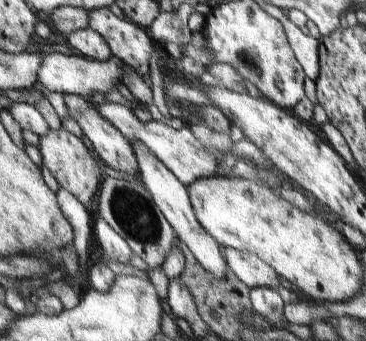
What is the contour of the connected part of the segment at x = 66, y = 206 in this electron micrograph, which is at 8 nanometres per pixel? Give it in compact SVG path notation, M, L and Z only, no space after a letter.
M58 190L54 194L54 200L56 200L56 206L58 206L60 214L68 222L68 226L72 226L74 250L78 252L78 256L86 256L88 248L92 246L92 240L88 240L90 238L90 220L88 220L90 214L86 214L88 210L82 208L76 202L76 198L70 196L66 190Z

